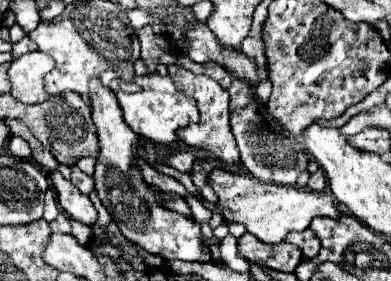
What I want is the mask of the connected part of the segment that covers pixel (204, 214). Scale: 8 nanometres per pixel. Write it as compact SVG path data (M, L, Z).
M188 194L185 200L190 206L193 219L200 224L202 234L207 236L208 239L211 239L213 235L213 231L209 226L209 221L212 216L211 211L191 194Z

